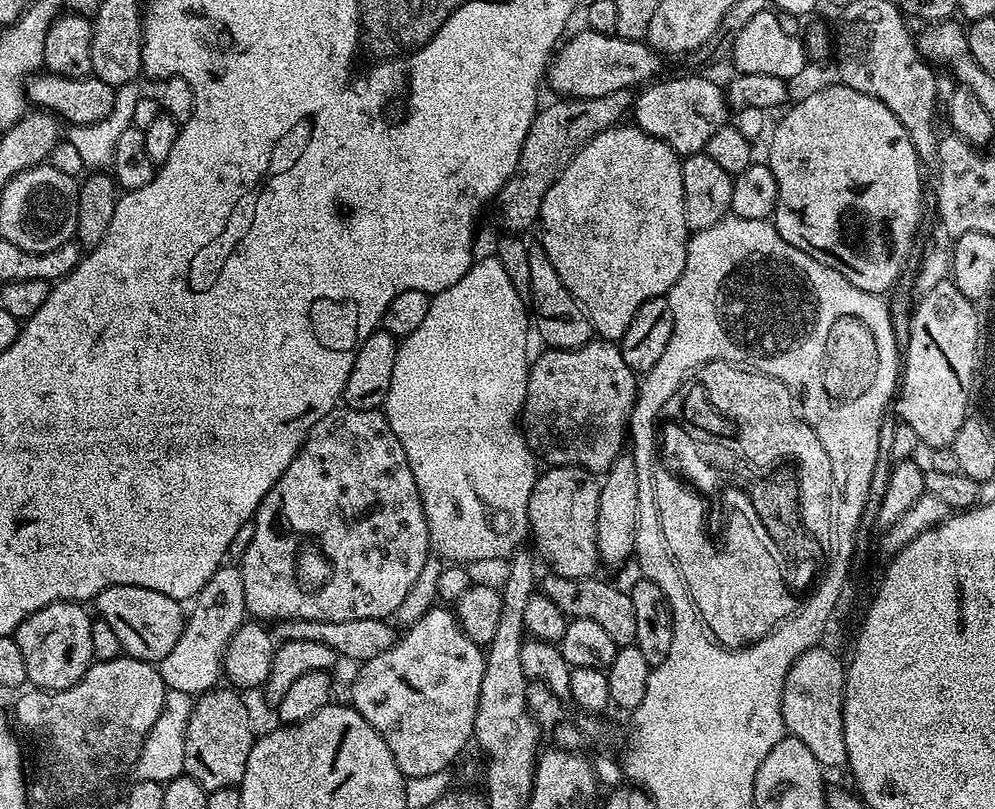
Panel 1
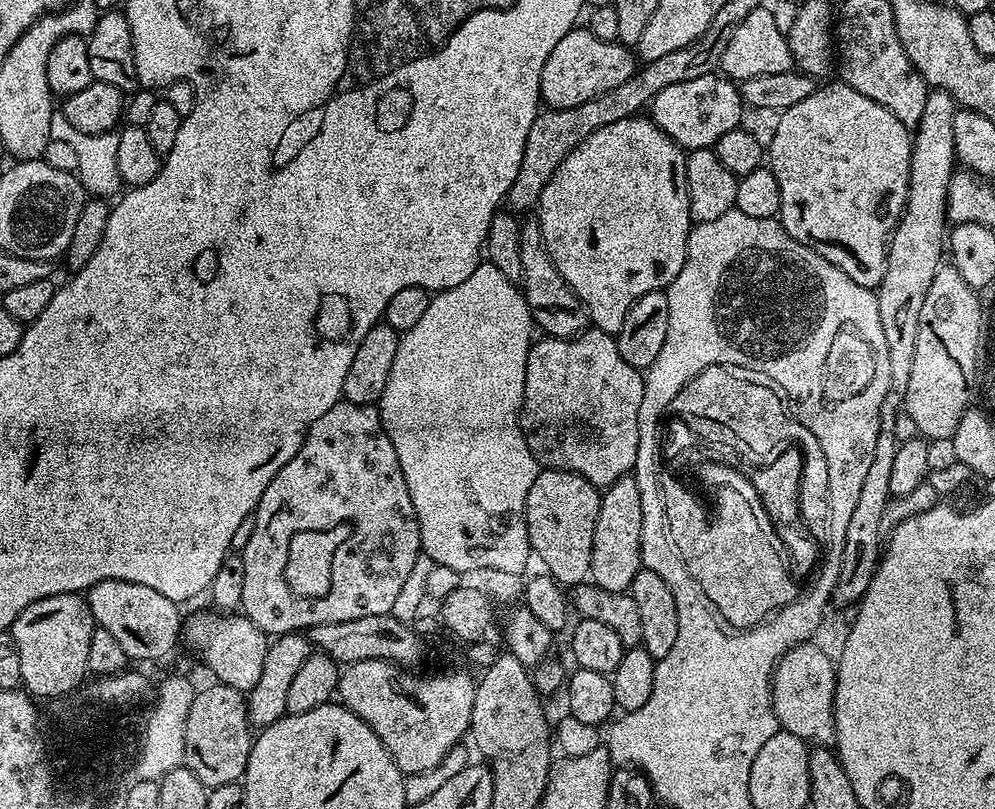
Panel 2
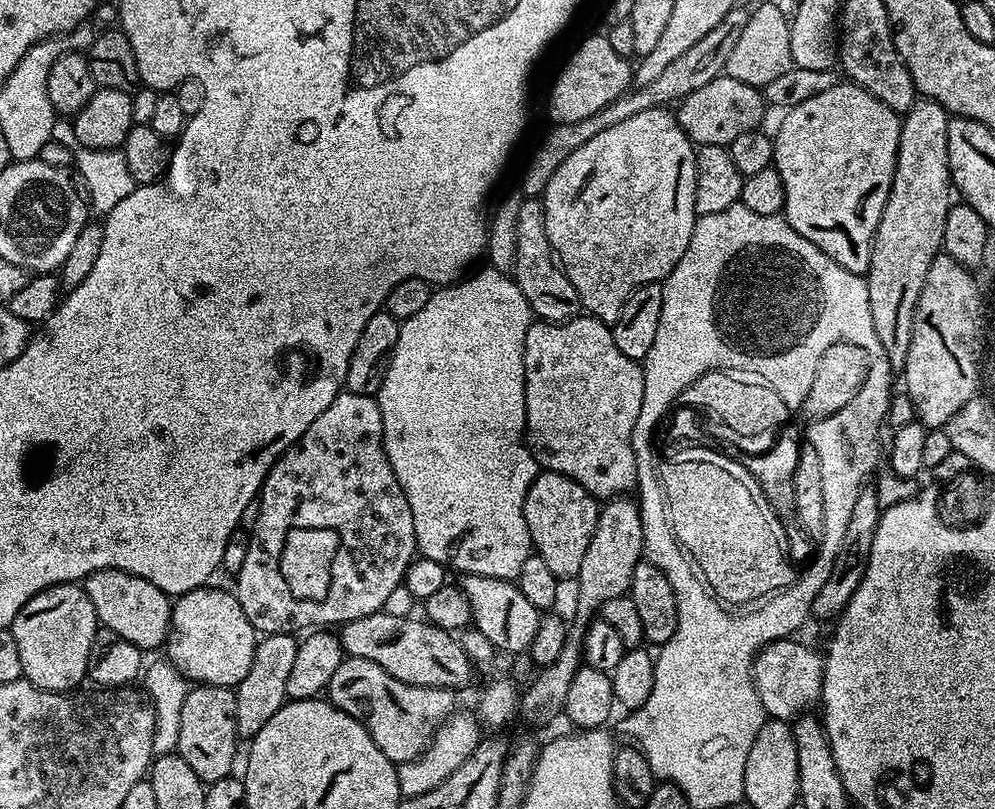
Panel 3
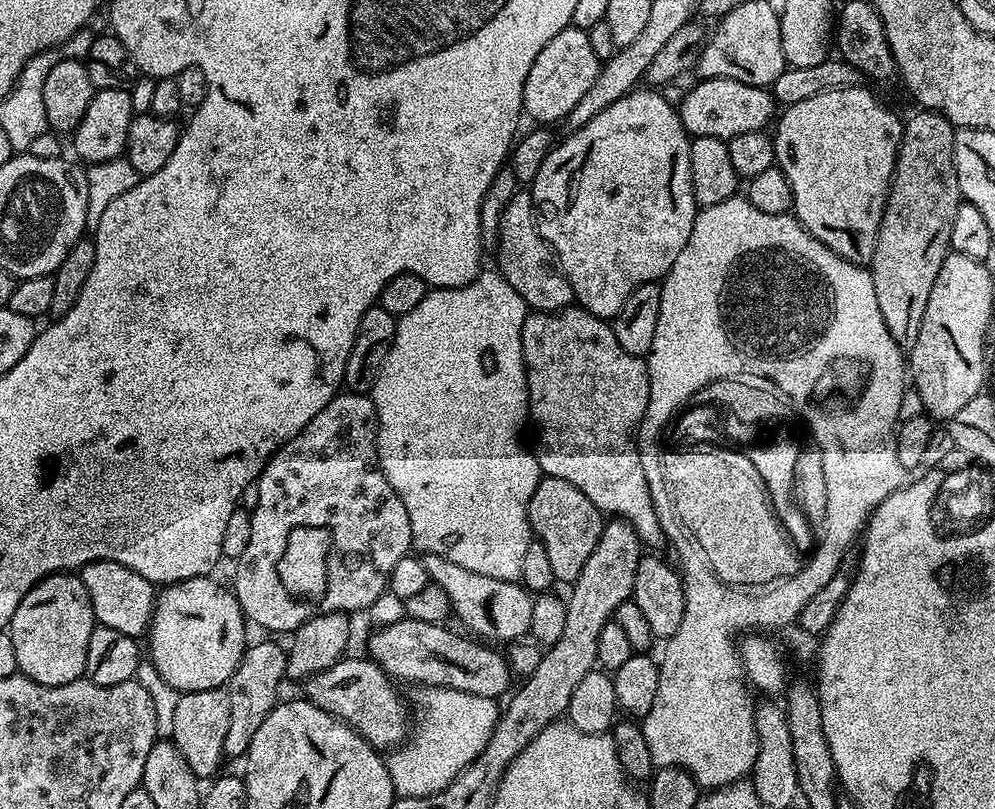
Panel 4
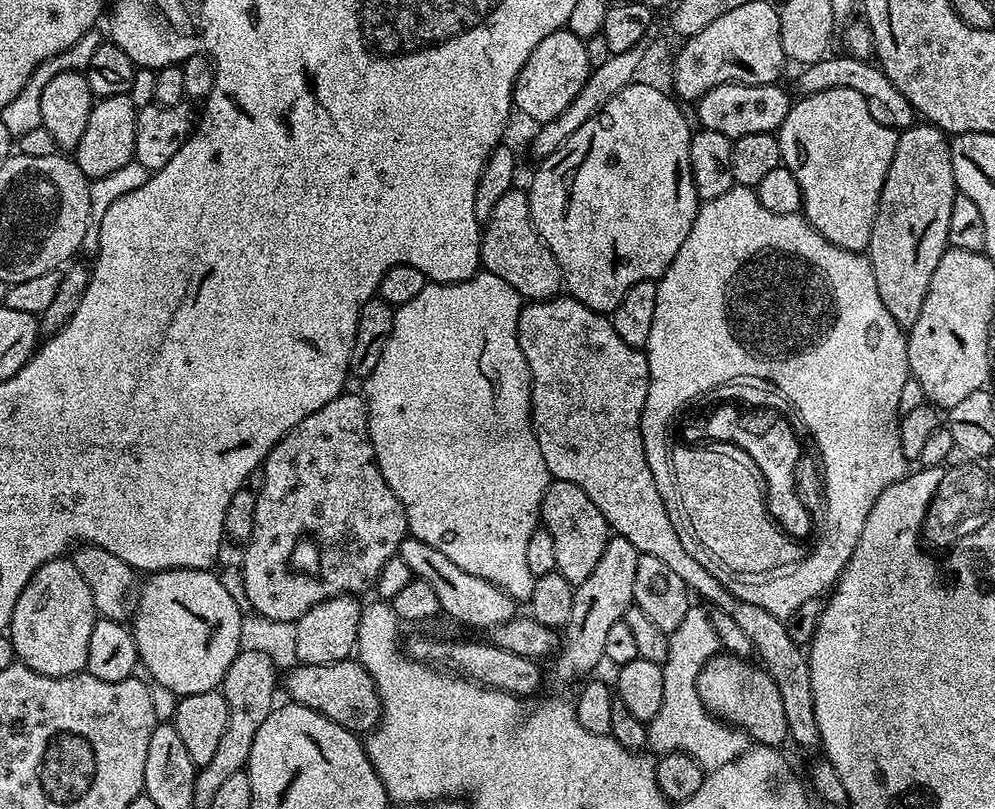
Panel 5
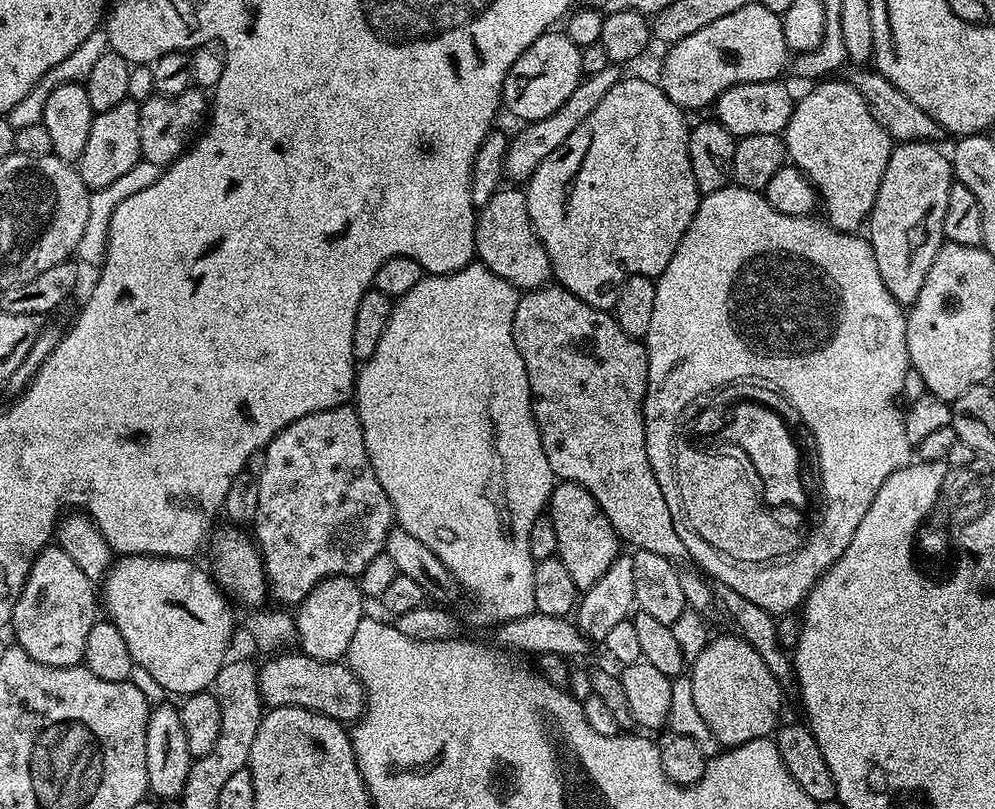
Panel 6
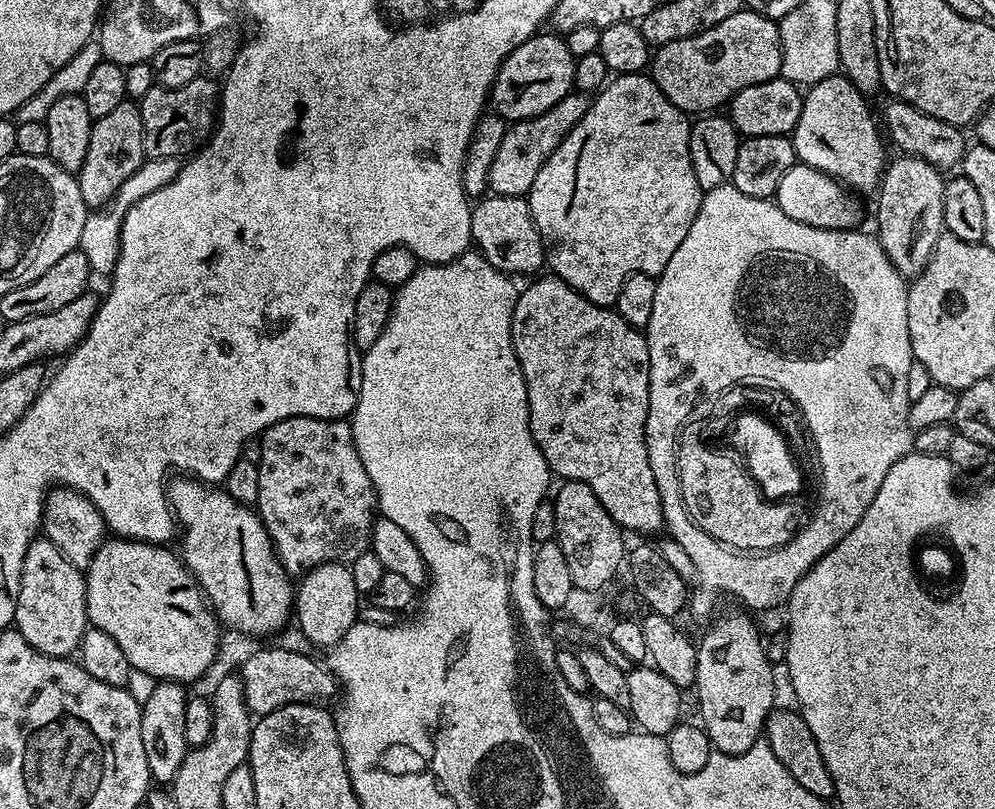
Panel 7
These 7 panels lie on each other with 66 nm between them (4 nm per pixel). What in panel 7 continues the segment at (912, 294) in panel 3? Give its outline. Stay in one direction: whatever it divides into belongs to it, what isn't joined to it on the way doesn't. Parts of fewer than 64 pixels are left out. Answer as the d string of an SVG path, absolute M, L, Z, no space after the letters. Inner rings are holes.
M897 155L897 160L887 165L883 177L878 185L876 200L876 228L880 245L886 250L890 262L905 278L915 278L924 266L932 247L938 242L938 238L945 231L942 218L942 194L944 193L945 173L936 168L930 162L926 162L917 156Z

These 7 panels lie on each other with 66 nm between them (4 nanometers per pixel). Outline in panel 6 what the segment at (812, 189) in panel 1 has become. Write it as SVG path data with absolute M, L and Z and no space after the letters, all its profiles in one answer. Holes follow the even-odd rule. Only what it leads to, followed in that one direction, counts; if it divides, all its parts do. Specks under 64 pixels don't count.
M828 78L823 82L813 83L812 89L805 94L804 97L797 99L795 101L794 107L792 109L792 117L788 125L784 127L783 137L784 144L788 148L788 160L791 161L795 167L799 168L801 172L804 173L806 179L809 180L812 185L814 185L819 203L822 205L822 212L824 208L823 219L827 223L831 224L832 227L837 228L840 232L850 232L855 233L856 228L865 223L869 214L872 212L872 207L874 206L874 198L878 198L878 186L882 186L882 174L886 174L886 162L890 162L890 154L892 153L894 147L894 141L892 137L886 134L886 130L882 130L882 126L878 126L878 122L874 118L874 114L870 114L870 106L866 106L864 101L864 95L856 89L853 84L845 82L843 79L836 80L837 78Z

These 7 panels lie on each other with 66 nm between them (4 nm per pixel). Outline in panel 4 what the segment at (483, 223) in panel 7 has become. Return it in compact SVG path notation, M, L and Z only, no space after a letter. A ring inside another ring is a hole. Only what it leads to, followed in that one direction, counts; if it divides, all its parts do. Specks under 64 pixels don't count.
M517 190L514 198L502 214L500 233L494 249L495 267L501 276L518 290L524 303L534 312L560 312L573 303L574 297L570 282L556 262L556 254L540 233L536 219L536 206L532 203L532 193L528 190Z

